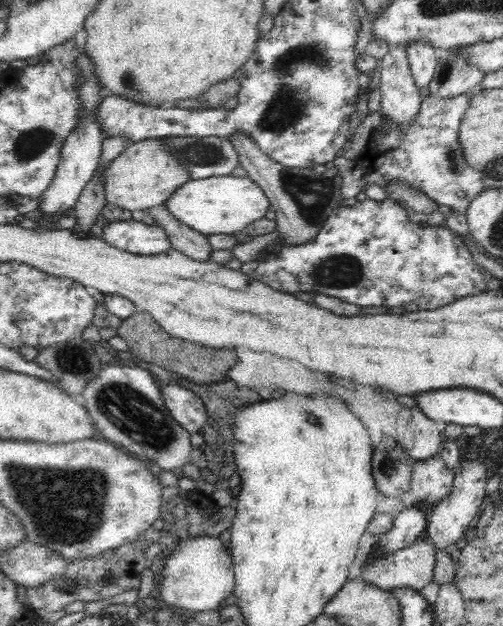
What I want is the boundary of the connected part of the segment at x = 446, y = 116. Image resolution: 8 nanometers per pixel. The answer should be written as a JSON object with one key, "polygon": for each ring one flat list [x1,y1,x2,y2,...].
{"polygon":[[468,93,446,100,433,94,423,98,418,116,406,129,404,137,399,134,395,123,386,134,379,130,385,119,381,111,367,114,352,130,351,148,337,155,331,164,341,174,343,199,355,197,369,183,383,187,385,183,398,179,427,194,436,204,449,207,451,213,446,215,445,227,468,236,466,213,469,204,487,189,483,174,467,165,458,140,461,117,469,105,469,99,471,95]]}

